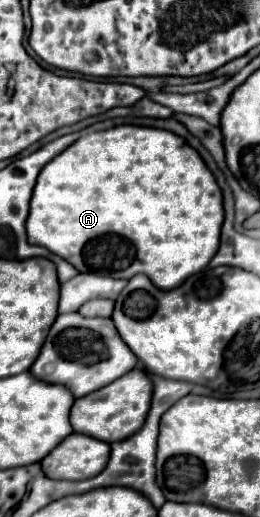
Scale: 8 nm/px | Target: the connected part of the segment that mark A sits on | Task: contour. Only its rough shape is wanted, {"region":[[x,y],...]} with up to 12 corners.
{"region":[[116,126],[42,168],[30,244],[170,290],[218,250],[184,138]]}

